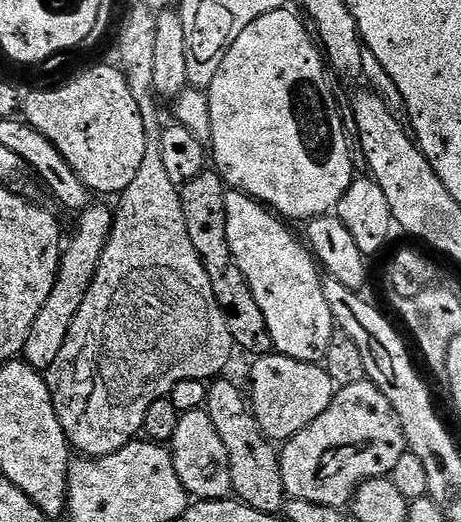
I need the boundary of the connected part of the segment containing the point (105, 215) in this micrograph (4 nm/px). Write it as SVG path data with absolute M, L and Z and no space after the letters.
M96 204L86 208L76 217L77 229L74 230L73 237L70 240L68 237L64 245L55 286L47 302L43 302L43 310L39 310L39 318L35 318L35 326L31 326L23 359L32 368L48 370L51 362L59 358L59 350L63 350L63 342L67 342L67 330L71 330L71 322L75 322L75 314L79 314L79 306L83 306L83 298L97 273L101 255L113 229L115 212L112 207L104 208L103 205Z

